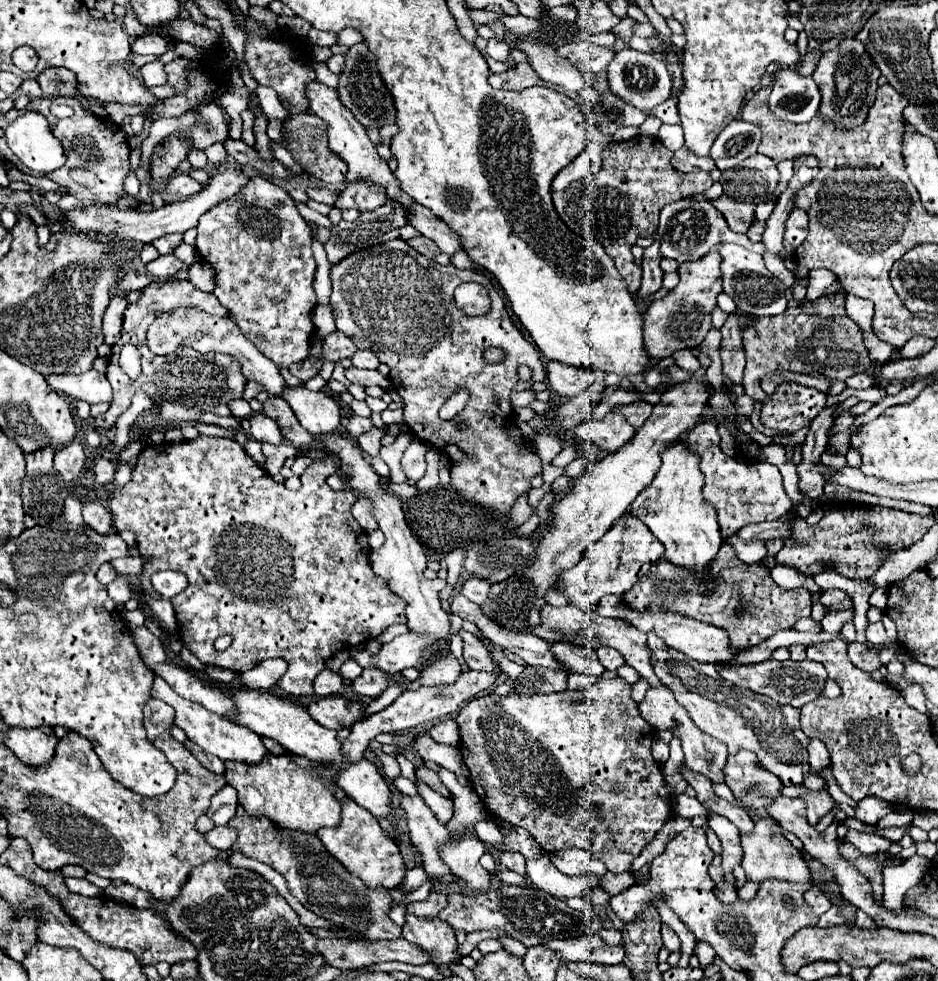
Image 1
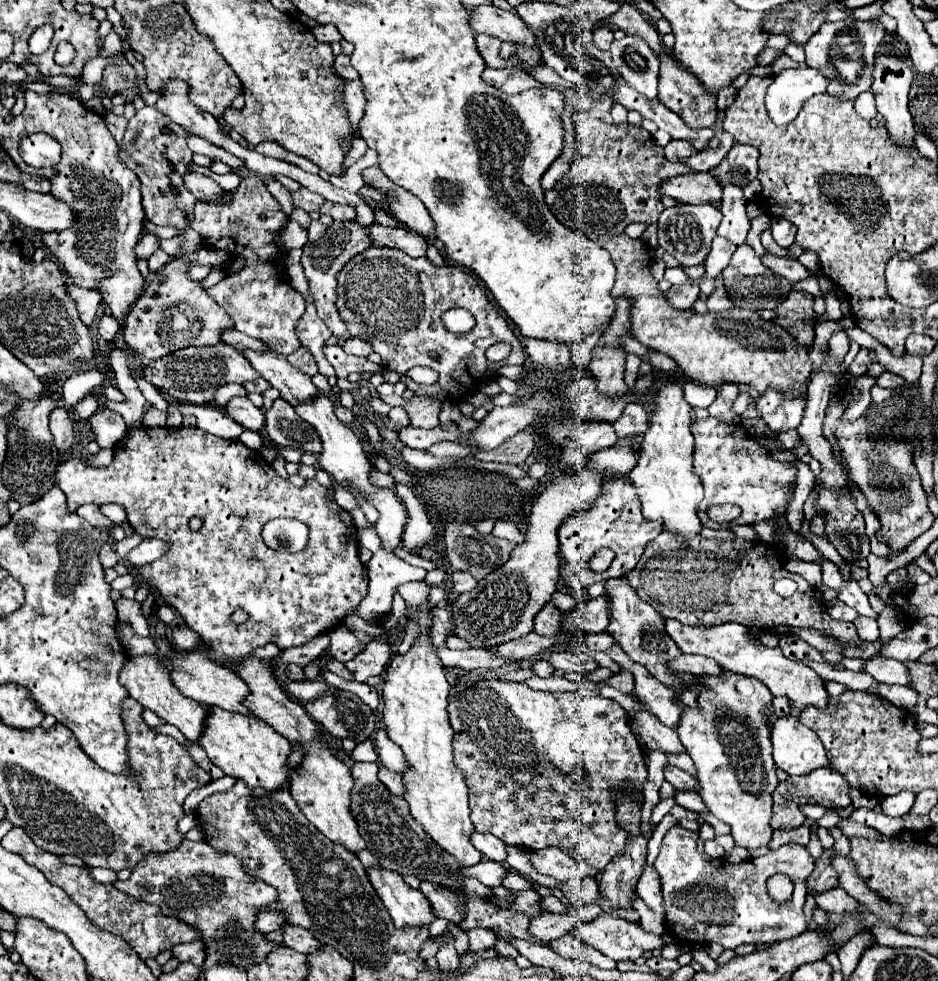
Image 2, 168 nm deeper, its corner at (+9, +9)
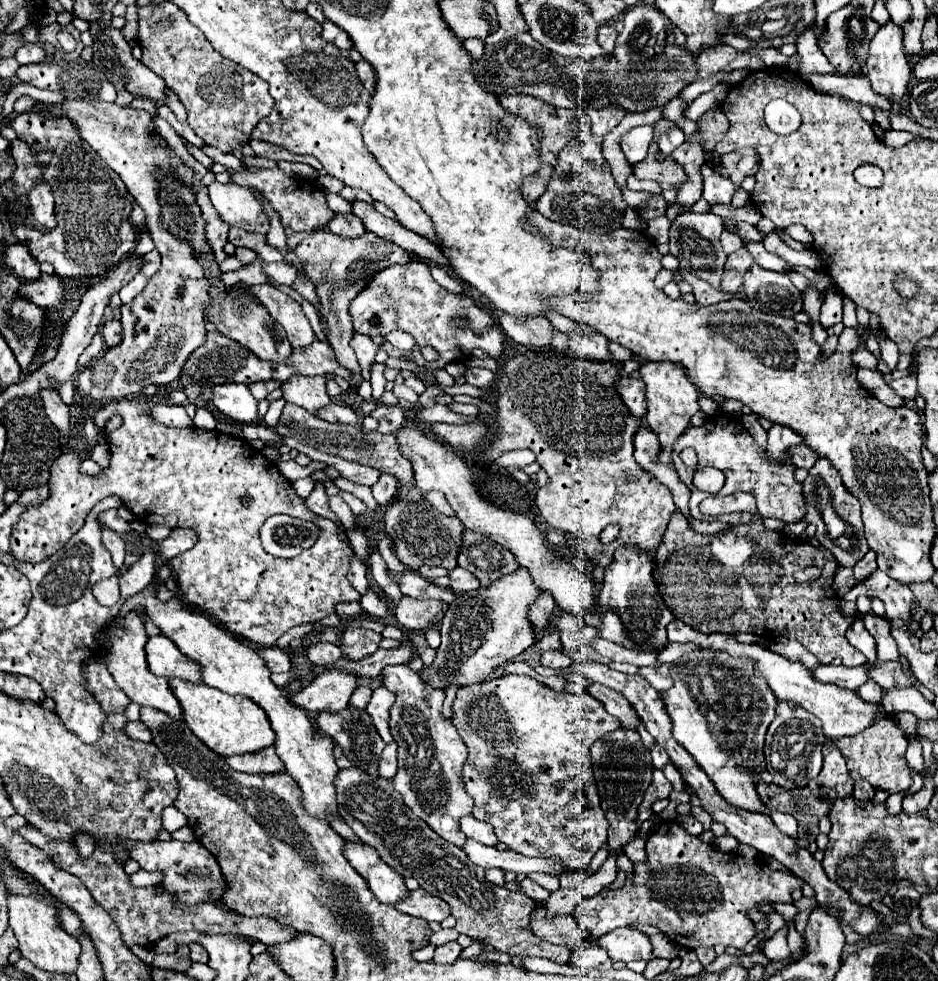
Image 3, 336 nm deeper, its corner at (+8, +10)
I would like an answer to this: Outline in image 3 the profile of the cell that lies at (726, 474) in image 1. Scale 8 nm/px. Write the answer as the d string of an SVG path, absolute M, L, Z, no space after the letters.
M714 415L708 417L704 425L700 427L688 427L684 435L678 437L678 441L672 447L672 461L676 465L676 473L690 487L690 491L698 491L692 483L694 473L682 463L678 457L684 447L694 447L698 463L696 469L702 467L716 467L724 473L726 483L718 491L718 495L730 495L734 491L746 491L756 497L758 513L762 517L776 517L784 523L796 523L802 521L806 515L806 501L802 495L802 485L794 481L794 467L788 469L788 465L772 465L766 459L764 449L752 439L752 435L744 429L744 425L738 419L726 417L726 415Z

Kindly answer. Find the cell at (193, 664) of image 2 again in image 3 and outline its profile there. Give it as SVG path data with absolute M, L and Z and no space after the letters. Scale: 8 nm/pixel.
M154 635L148 637L146 641L146 661L148 661L148 669L154 675L160 677L180 677L186 681L194 681L194 683L202 683L200 681L200 669L194 661L188 661L188 657L182 657L176 649L176 645L172 645L172 641L164 635Z

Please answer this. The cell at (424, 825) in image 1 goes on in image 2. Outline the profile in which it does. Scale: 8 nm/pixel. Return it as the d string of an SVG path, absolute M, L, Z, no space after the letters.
M385 766L379 768L379 780L387 786L387 790L397 796L397 798L403 798L405 796L405 782L403 782L403 776L401 774L395 774L391 770L387 770Z

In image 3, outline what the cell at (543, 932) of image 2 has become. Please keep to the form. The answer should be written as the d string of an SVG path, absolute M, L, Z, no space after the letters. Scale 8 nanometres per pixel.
M558 889L550 893L550 899L546 903L548 915L566 915L566 913L574 913L576 905L578 905L578 891L576 889Z

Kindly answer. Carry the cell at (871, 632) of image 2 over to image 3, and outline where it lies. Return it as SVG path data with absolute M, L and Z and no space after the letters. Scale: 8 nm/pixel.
M856 619L856 621L848 627L846 639L848 639L848 643L850 643L852 647L856 647L860 653L864 653L864 657L866 657L870 663L876 661L876 641L874 641L874 637L866 631L866 627L864 627L864 623L862 623L860 619Z

